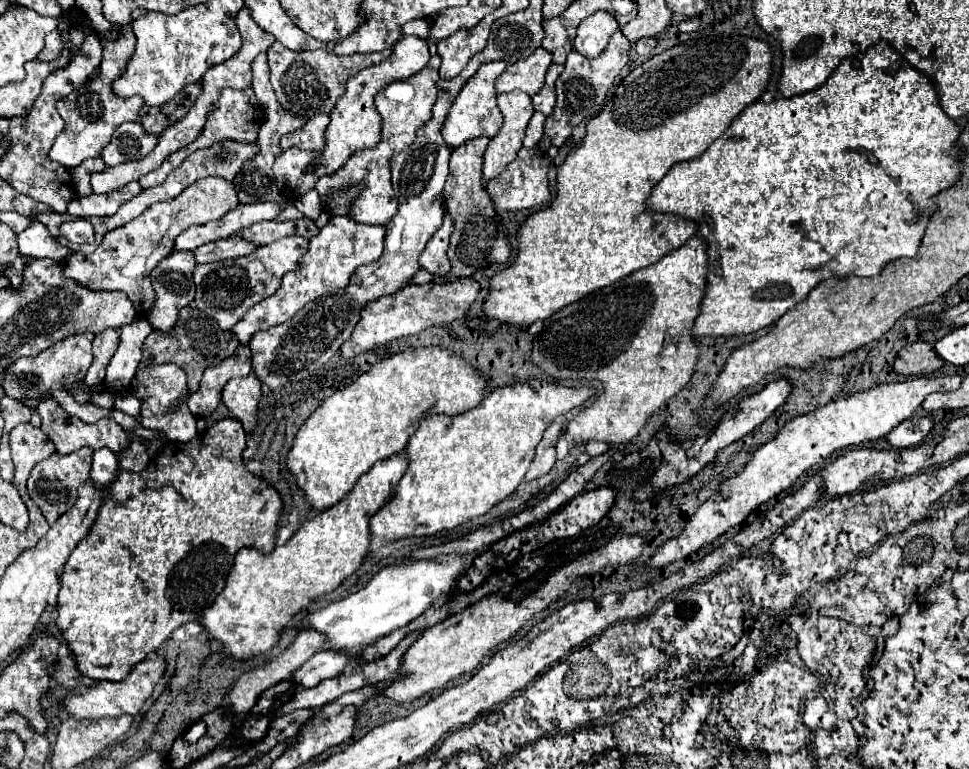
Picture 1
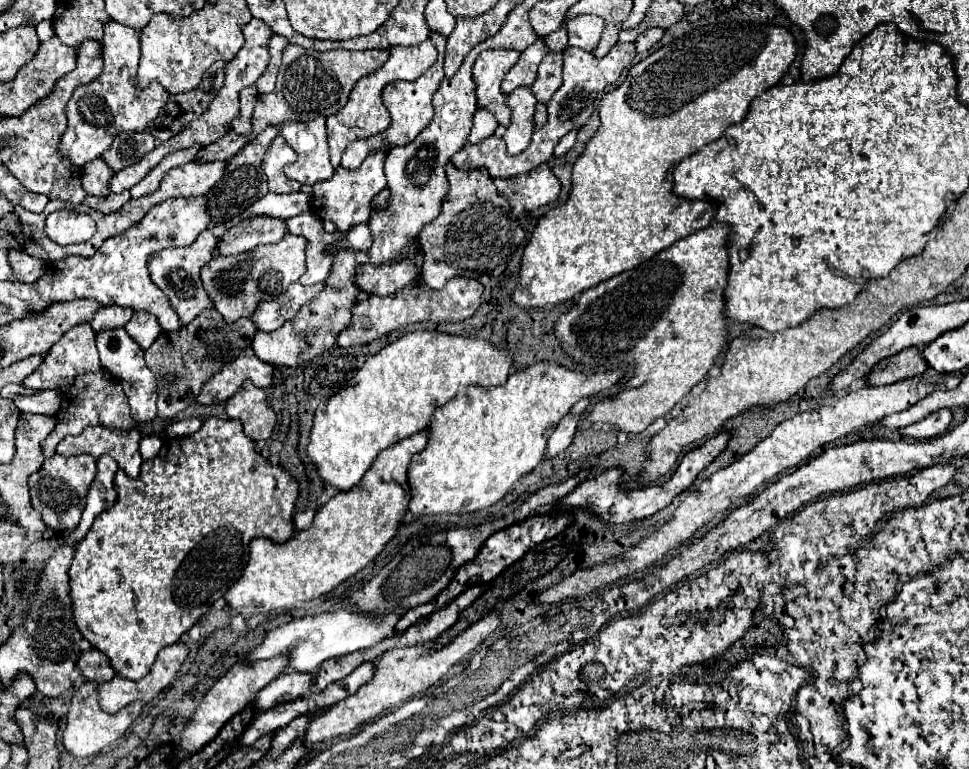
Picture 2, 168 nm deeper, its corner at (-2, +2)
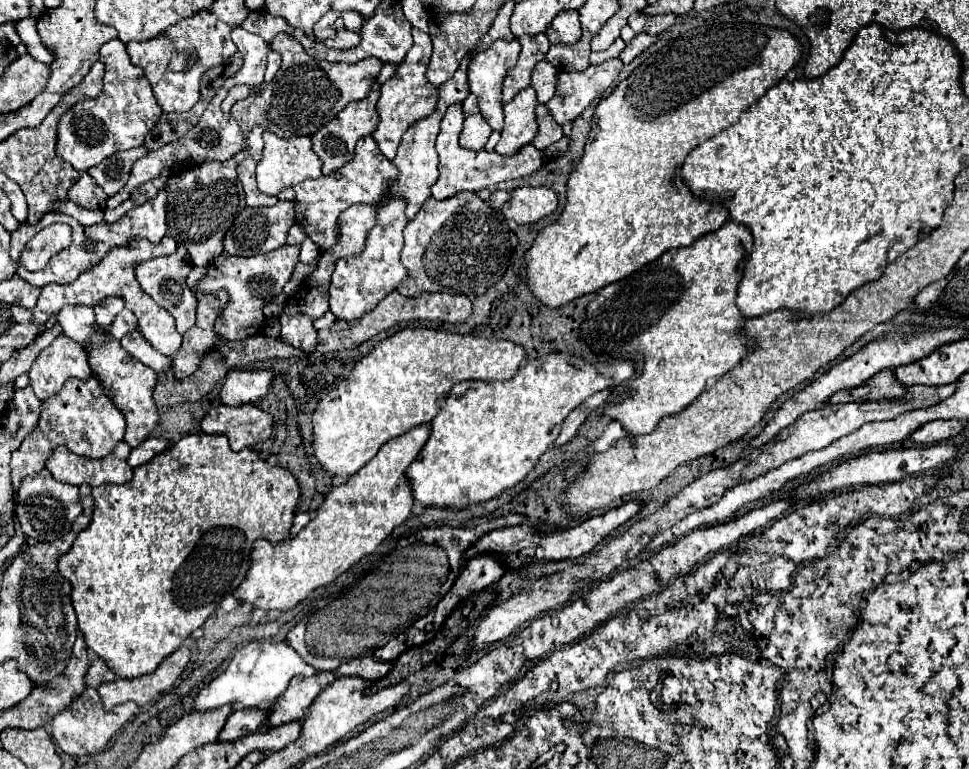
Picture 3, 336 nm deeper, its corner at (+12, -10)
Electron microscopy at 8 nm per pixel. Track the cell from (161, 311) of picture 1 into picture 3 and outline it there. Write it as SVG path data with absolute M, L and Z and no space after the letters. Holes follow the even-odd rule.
M179 246L175 254L171 256L165 256L165 258L151 258L151 260L145 260L141 264L137 264L135 268L135 276L137 276L137 282L141 284L141 288L161 306L165 308L177 322L177 332L179 334L185 334L189 328L195 326L195 316L197 316L197 298L195 294L189 290L187 286L187 276L191 272L193 264L191 264L191 256L187 252L185 246Z

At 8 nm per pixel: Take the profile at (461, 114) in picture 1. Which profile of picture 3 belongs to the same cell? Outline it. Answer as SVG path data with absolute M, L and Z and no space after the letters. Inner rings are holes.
M497 40L497 44L493 44L491 48L483 50L483 52L477 52L469 64L469 70L467 70L467 76L469 76L469 90L471 94L477 96L479 100L479 110L481 110L481 116L489 122L489 126L493 130L501 130L503 128L503 102L501 102L501 84L503 84L503 78L505 78L505 72L509 68L513 68L513 64L517 62L517 56L519 56L519 42L513 40L513 42L505 42L505 40Z

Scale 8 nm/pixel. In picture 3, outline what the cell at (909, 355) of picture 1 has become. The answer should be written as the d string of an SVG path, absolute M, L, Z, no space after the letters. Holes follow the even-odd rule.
M885 368L877 372L877 376L869 378L867 384L871 386L871 392L865 396L865 400L883 400L883 398L901 398L905 396L905 386L897 380L895 372L891 368Z

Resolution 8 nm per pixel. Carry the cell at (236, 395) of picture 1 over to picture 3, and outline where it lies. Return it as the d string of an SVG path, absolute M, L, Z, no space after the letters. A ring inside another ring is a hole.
M253 404L215 406L201 422L205 434L225 434L233 450L253 448L265 442L273 430L273 416Z

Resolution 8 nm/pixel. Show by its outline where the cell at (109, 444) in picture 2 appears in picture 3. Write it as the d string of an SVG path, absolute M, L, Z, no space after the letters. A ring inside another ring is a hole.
M121 440L105 460L85 460L85 456L77 456L65 446L57 446L47 460L47 470L55 480L75 486L83 482L89 486L125 484L133 476L133 468L127 464L129 452L131 448Z

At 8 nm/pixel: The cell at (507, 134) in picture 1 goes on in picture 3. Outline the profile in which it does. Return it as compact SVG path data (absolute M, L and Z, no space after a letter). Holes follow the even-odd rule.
M527 86L521 90L511 102L503 104L505 114L505 128L501 130L501 140L495 146L495 152L501 156L517 154L525 144L533 140L537 134L535 122L535 90Z

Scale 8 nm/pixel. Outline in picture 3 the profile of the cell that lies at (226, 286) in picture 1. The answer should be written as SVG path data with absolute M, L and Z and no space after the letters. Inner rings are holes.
M287 244L273 252L257 254L257 256L249 256L249 258L221 254L217 258L217 262L213 262L207 268L205 278L201 278L195 284L197 292L209 292L209 294L219 292L219 290L229 292L229 304L217 316L215 332L225 340L243 340L251 334L257 334L261 324L265 324L265 320L267 320L263 314L263 308L281 294L283 286L289 282L293 270L295 270L297 262L299 262L299 248L287 246Z

